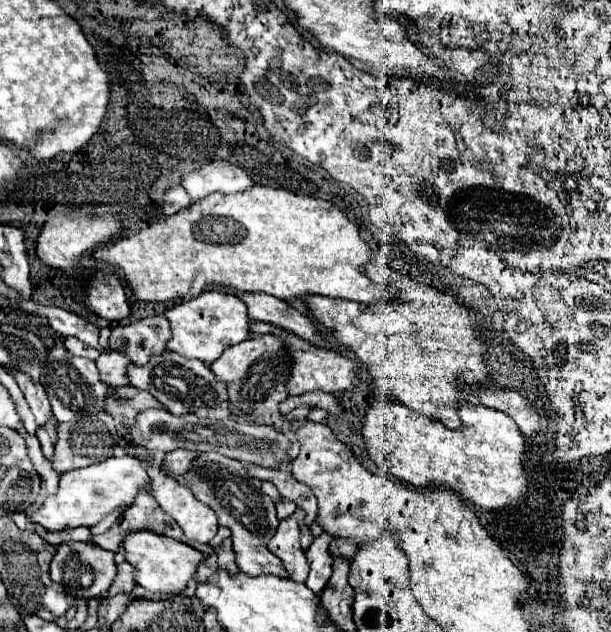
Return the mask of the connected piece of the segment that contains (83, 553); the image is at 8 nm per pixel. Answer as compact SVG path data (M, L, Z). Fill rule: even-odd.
M65 542L59 546L57 554L53 556L51 562L51 578L53 582L61 584L73 598L99 598L107 596L107 590L115 578L115 562L113 562L113 552L101 550L89 542Z

